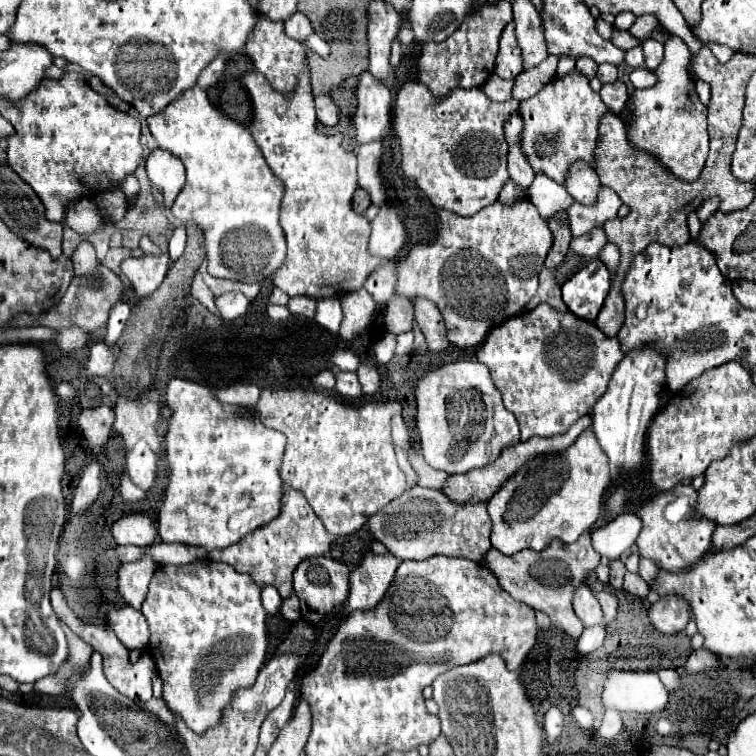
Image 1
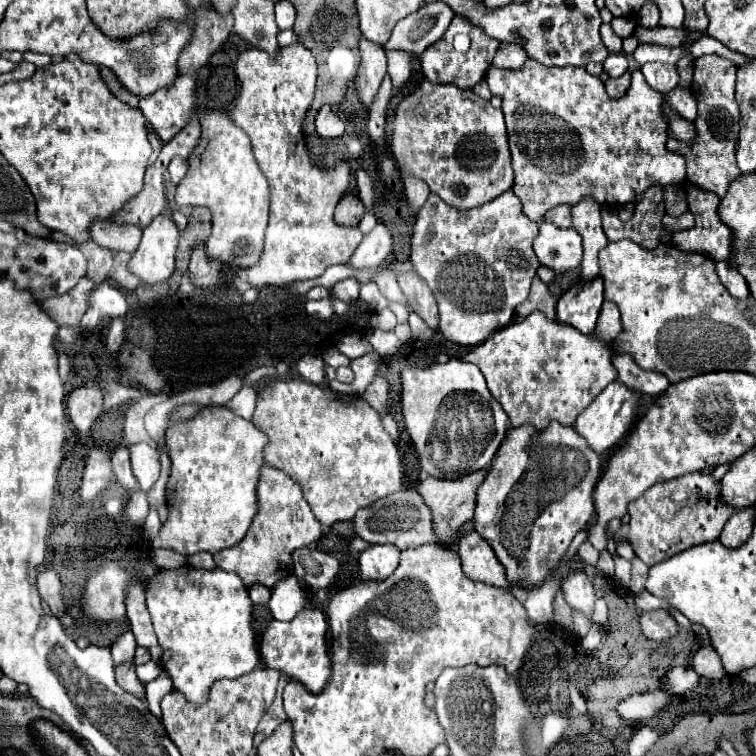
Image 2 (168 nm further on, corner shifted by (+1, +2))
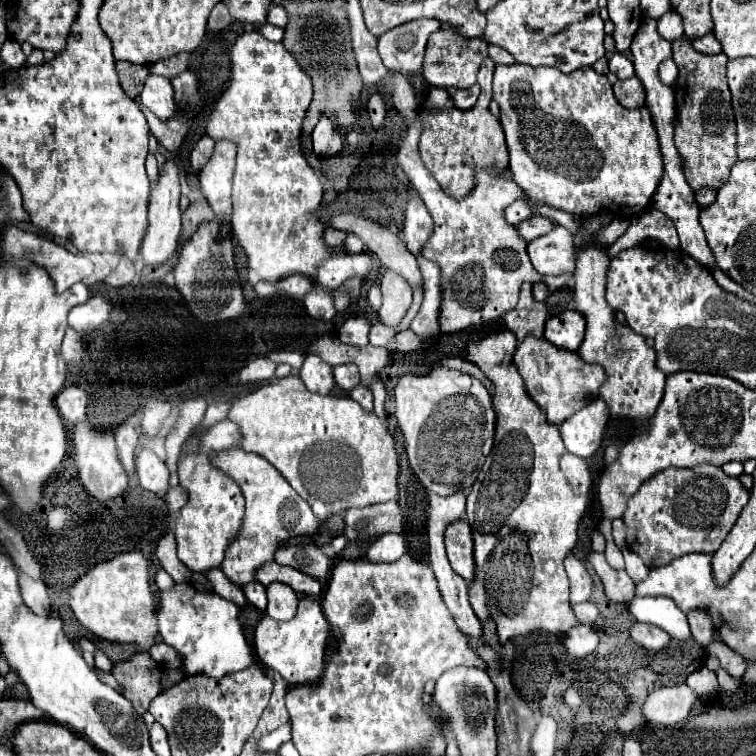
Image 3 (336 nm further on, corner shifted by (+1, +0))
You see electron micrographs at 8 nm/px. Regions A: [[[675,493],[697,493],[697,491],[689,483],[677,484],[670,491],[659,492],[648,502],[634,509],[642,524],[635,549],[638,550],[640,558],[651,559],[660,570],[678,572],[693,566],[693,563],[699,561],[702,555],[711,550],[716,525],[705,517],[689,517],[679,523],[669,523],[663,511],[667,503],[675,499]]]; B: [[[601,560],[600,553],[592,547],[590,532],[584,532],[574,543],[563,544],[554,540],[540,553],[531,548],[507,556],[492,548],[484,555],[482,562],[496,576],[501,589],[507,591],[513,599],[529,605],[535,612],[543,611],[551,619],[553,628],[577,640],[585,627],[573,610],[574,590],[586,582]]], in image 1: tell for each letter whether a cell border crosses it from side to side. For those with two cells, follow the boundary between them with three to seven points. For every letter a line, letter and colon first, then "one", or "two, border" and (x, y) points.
A: one
B: one

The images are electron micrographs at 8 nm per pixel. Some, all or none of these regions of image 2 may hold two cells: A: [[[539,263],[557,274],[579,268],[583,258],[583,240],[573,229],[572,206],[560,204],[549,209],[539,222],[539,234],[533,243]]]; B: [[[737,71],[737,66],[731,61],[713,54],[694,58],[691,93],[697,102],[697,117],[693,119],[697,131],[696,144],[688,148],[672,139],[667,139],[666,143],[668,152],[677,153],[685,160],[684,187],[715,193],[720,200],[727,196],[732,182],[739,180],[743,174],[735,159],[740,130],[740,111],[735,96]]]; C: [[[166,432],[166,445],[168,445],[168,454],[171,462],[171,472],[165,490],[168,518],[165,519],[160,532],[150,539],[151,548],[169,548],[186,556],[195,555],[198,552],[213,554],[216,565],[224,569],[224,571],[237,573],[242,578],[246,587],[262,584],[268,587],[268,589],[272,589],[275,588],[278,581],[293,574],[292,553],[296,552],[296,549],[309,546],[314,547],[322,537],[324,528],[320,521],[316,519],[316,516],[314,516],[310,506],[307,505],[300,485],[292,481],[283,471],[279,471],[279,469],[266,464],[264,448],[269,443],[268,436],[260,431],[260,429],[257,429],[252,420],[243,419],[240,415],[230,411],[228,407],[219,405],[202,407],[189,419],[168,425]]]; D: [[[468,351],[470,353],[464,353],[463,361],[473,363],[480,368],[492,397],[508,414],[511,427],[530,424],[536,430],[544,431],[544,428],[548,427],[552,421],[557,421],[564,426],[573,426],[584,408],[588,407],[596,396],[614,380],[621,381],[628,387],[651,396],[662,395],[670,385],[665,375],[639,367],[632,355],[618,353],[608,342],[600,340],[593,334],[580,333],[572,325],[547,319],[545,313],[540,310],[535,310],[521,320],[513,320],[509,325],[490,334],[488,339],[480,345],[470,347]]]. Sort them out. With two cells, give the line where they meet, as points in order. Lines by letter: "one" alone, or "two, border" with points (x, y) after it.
A: two, border (544, 219), (549, 219), (564, 228), (572, 228)
B: one
C: two, border (265, 463), (257, 482), (257, 508), (245, 534), (232, 546), (213, 554)
D: two, border (613, 350), (611, 363), (616, 370), (617, 379)

